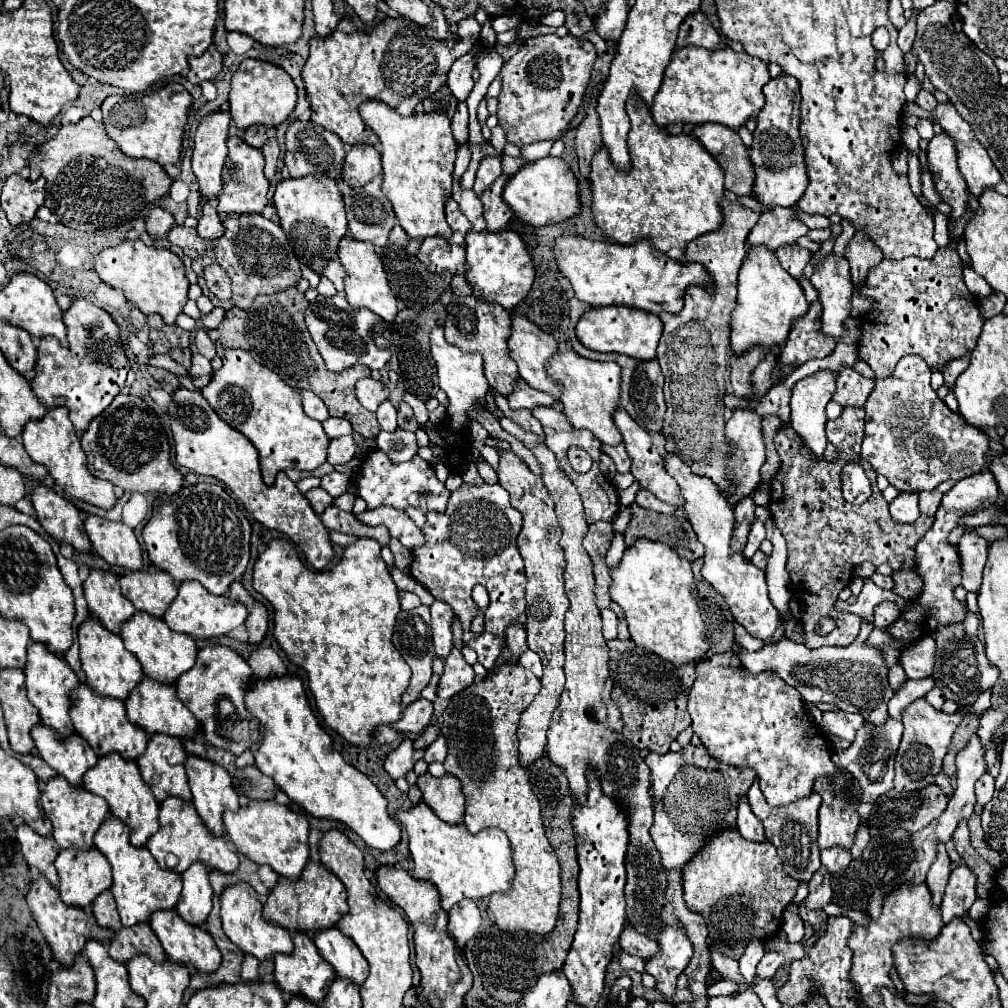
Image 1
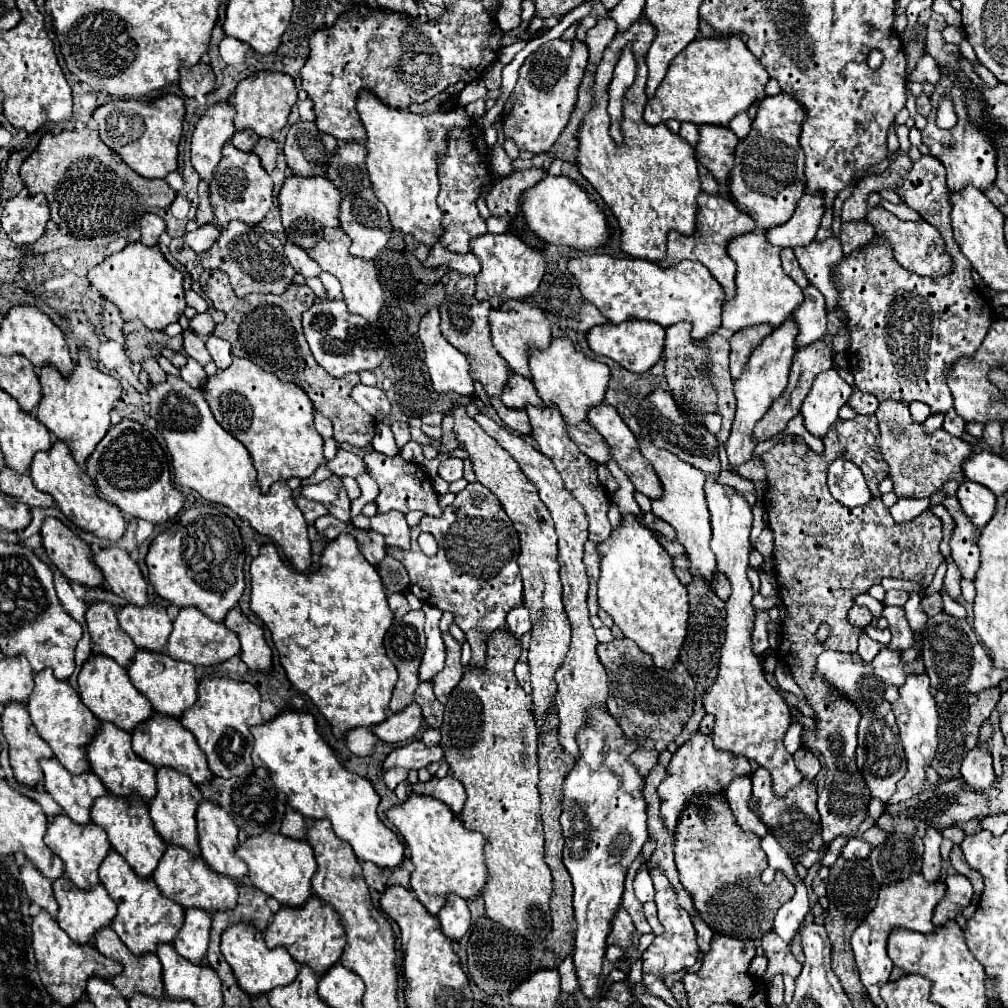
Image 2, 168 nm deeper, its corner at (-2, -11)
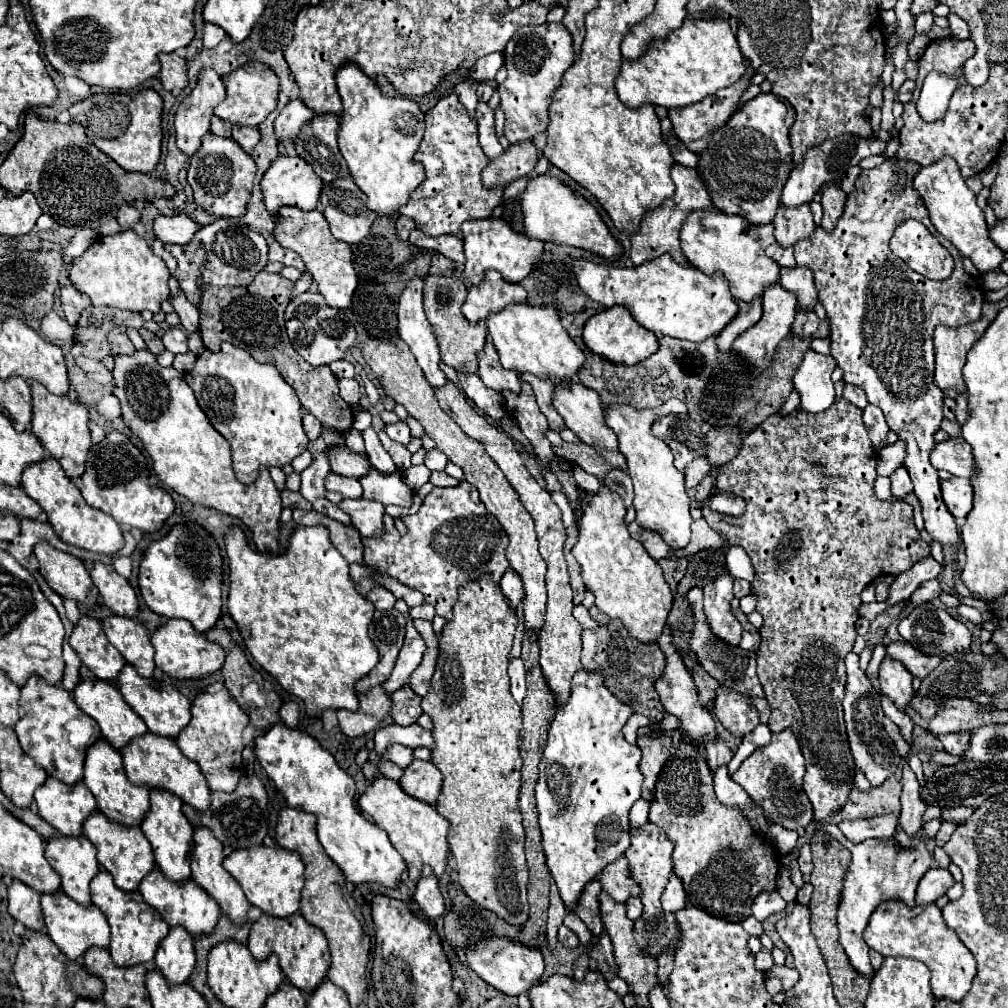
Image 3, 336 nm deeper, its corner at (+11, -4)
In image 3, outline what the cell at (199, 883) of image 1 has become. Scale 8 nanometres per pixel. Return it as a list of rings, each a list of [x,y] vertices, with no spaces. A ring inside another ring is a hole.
[[[182,927],[170,929],[168,937],[160,943],[154,955],[154,969],[172,985],[182,985],[190,979],[196,965],[194,939],[188,939],[188,931]]]

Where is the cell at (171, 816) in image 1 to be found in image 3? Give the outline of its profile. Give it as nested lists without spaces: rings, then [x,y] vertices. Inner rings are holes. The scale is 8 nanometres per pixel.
[[[154,869],[150,875],[146,875],[144,883],[140,883],[140,893],[144,897],[144,903],[150,909],[154,909],[170,927],[182,925],[194,939],[210,935],[220,919],[220,907],[216,907],[216,903],[212,903],[212,899],[208,899],[204,891],[196,887],[196,883],[192,881],[186,881],[182,885],[172,883],[164,879],[164,873],[160,869]]]

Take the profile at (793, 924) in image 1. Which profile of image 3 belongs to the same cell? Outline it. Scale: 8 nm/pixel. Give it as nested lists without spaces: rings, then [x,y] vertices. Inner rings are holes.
[[[776,889],[774,891],[762,891],[756,895],[756,899],[752,903],[752,915],[758,921],[764,921],[768,915],[782,911],[784,907],[786,907],[786,901],[780,897],[780,893]]]

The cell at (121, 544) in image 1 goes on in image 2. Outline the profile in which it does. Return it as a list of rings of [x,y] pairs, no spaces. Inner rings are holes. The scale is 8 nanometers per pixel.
[[[101,548],[95,554],[95,564],[101,568],[109,590],[127,598],[131,604],[147,602],[147,584],[127,550],[121,548]]]

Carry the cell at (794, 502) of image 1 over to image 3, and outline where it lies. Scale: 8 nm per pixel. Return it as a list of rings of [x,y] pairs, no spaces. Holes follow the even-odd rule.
[[[836,399],[832,403],[832,407],[828,407],[826,411],[820,413],[806,413],[802,409],[792,411],[790,415],[780,415],[774,413],[770,415],[756,431],[748,433],[742,439],[742,447],[738,451],[738,455],[726,463],[724,467],[718,469],[718,477],[716,477],[716,493],[730,493],[730,495],[738,495],[746,501],[746,509],[740,517],[734,515],[724,515],[718,511],[712,511],[708,507],[708,503],[702,505],[702,515],[708,521],[708,525],[720,533],[720,537],[730,545],[730,547],[742,547],[752,565],[754,565],[754,581],[750,583],[750,591],[758,597],[756,603],[756,611],[762,615],[764,625],[760,629],[762,635],[762,645],[758,651],[758,679],[760,685],[766,693],[766,701],[770,705],[770,721],[768,727],[772,733],[780,733],[786,727],[792,727],[798,743],[800,743],[800,751],[806,759],[806,775],[804,775],[804,791],[808,795],[808,799],[812,801],[814,807],[814,819],[822,821],[828,815],[836,813],[842,809],[842,805],[848,799],[854,779],[854,759],[848,747],[848,737],[846,737],[846,729],[844,729],[844,715],[842,715],[842,699],[844,699],[844,687],[846,687],[846,667],[844,667],[844,657],[852,651],[854,639],[856,639],[856,619],[858,615],[858,607],[860,607],[860,593],[866,585],[870,585],[876,577],[880,575],[900,575],[900,571],[906,571],[908,567],[912,567],[912,563],[916,563],[916,559],[924,559],[924,555],[930,555],[930,547],[928,543],[920,537],[920,531],[914,525],[914,517],[912,517],[912,507],[904,501],[898,499],[890,499],[890,501],[880,501],[874,495],[874,479],[876,479],[876,451],[870,443],[868,437],[868,429],[864,427],[862,421],[862,409],[858,409],[856,405],[848,403],[846,399]]]

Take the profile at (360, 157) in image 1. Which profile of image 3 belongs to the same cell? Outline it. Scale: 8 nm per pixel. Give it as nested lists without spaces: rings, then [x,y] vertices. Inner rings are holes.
[[[316,115],[300,129],[300,137],[294,143],[296,153],[310,163],[326,183],[348,177],[348,165],[338,151],[336,131],[338,115]]]

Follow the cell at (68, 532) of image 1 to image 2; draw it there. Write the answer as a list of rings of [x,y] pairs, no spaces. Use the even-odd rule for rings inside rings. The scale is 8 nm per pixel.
[[[47,516],[41,526],[43,546],[51,562],[69,578],[83,586],[101,586],[103,574],[93,562],[91,548],[73,534],[59,518]]]

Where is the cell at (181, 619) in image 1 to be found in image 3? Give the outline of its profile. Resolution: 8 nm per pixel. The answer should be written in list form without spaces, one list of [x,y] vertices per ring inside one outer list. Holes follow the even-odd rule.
[[[170,619],[166,625],[162,625],[152,635],[152,647],[156,651],[156,655],[154,655],[156,667],[162,669],[170,679],[178,679],[178,681],[202,679],[202,677],[218,671],[224,663],[224,651],[216,643],[210,643],[204,635],[200,635],[184,619],[176,619],[176,621]]]

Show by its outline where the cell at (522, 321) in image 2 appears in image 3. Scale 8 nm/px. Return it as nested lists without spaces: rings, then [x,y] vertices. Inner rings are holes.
[[[486,271],[482,281],[468,289],[462,313],[470,323],[486,319],[492,311],[504,309],[508,303],[524,303],[526,291],[520,283],[508,283],[496,271]]]

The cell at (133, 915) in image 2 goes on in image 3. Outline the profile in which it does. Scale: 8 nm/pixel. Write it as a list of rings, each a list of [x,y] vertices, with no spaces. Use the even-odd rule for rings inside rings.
[[[100,871],[96,875],[96,879],[92,879],[92,905],[100,907],[100,911],[106,915],[106,921],[110,925],[110,957],[118,967],[132,967],[138,963],[148,963],[154,959],[156,949],[160,947],[160,941],[168,935],[170,927],[162,921],[156,919],[150,925],[144,925],[140,921],[140,913],[146,909],[142,895],[136,891],[136,895],[128,895],[124,891],[120,891],[118,887],[114,887],[112,877],[108,875],[108,871]]]

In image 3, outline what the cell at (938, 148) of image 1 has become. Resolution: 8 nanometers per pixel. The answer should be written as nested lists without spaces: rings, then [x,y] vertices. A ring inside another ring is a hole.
[[[896,157],[886,159],[882,165],[862,171],[860,177],[854,183],[854,191],[848,195],[844,213],[838,219],[836,227],[832,231],[824,231],[820,225],[812,231],[810,237],[796,241],[794,255],[798,265],[806,265],[814,271],[814,285],[818,291],[820,301],[826,307],[828,319],[830,319],[830,355],[836,357],[838,367],[844,371],[844,383],[852,383],[856,387],[862,387],[868,395],[868,401],[882,409],[888,427],[898,435],[900,441],[906,443],[906,457],[904,467],[910,473],[910,479],[914,483],[914,493],[922,503],[922,515],[926,523],[926,531],[932,535],[932,539],[940,541],[942,545],[960,545],[958,525],[950,511],[944,507],[942,495],[940,495],[940,479],[938,471],[930,465],[930,449],[936,445],[934,433],[940,429],[940,423],[944,419],[942,415],[942,391],[934,385],[934,345],[932,345],[932,333],[936,325],[946,327],[958,327],[972,323],[980,319],[982,303],[984,303],[984,291],[980,289],[978,281],[968,275],[962,267],[962,255],[960,251],[940,235],[928,217],[928,211],[916,195],[912,187],[912,179],[920,165],[912,161],[900,161]],[[916,219],[928,227],[928,231],[952,253],[954,257],[954,273],[948,277],[948,281],[930,281],[922,275],[918,275],[902,259],[898,259],[888,243],[896,231],[896,227],[906,221]]]

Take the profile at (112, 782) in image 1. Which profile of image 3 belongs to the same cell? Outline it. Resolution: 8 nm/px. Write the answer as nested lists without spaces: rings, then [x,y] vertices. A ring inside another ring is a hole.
[[[96,811],[96,815],[88,817],[88,823],[84,823],[84,837],[96,847],[98,851],[98,863],[114,877],[114,883],[122,891],[138,891],[140,881],[156,867],[152,845],[140,831],[140,827],[120,827],[120,823],[112,823]]]

